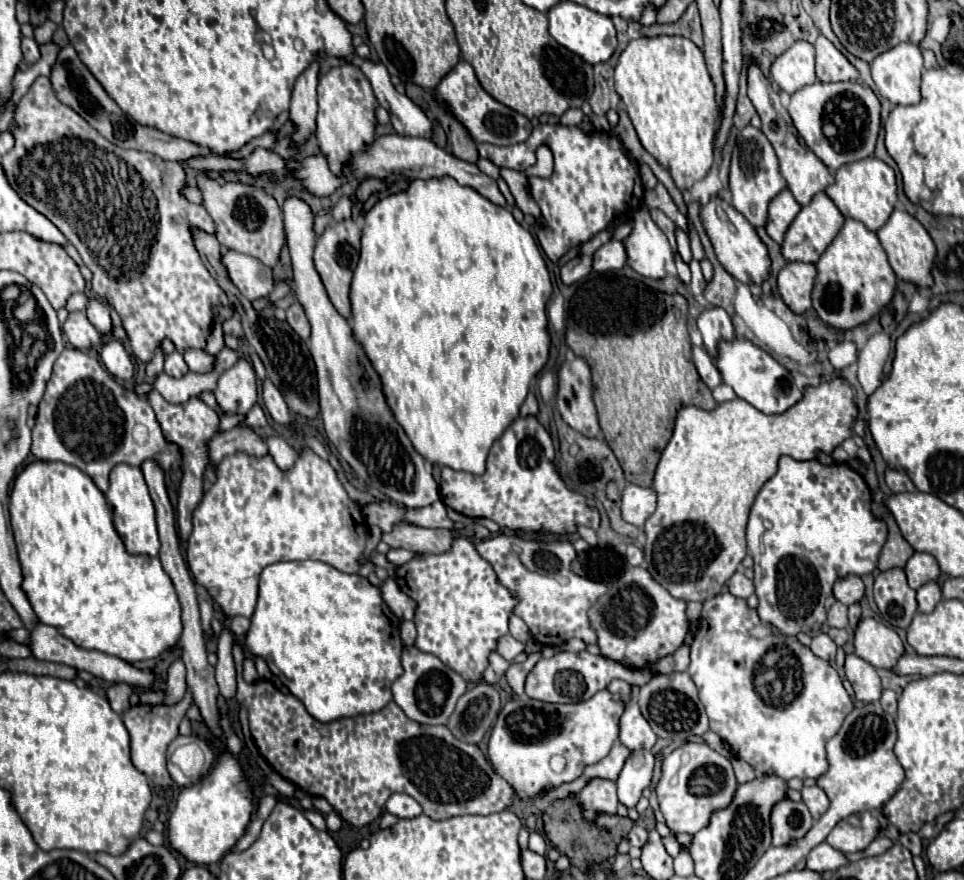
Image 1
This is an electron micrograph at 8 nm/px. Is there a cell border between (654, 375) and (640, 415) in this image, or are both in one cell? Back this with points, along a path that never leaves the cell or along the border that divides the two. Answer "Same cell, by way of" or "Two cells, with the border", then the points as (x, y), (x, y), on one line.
Same cell, by way of (644, 395)

